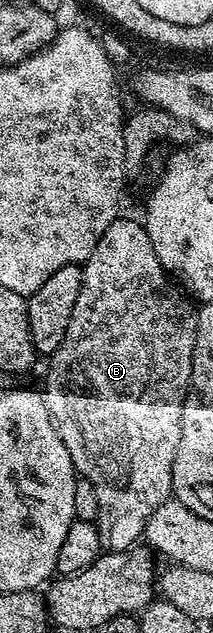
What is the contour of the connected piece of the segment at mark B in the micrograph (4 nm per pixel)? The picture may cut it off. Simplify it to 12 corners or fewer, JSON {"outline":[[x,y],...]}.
{"outline":[[140,220],[83,263],[49,413],[110,550],[173,491],[194,302]]}

